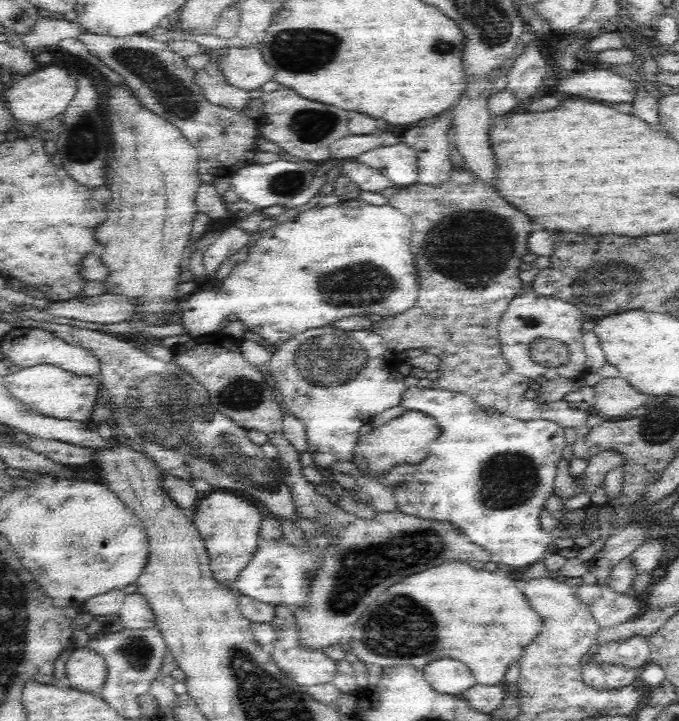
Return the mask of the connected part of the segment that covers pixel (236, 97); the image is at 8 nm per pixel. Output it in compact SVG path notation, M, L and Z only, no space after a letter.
M209 58L208 65L195 73L195 81L200 86L204 97L214 105L238 111L242 114L250 100L246 90L232 86L219 69L219 64L213 58Z

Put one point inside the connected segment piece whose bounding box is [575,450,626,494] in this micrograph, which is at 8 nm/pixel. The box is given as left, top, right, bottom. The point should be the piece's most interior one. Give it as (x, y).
(599, 465)

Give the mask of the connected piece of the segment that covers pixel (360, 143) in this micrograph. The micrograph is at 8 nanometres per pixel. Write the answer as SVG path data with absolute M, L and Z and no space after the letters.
M368 134L368 136L348 136L338 142L334 141L329 148L331 159L358 158L372 148L380 146L392 146L400 142L394 134Z

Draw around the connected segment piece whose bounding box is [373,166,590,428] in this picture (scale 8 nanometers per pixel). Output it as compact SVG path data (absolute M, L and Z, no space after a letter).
M462 166L461 171L454 167L450 178L438 186L416 183L398 188L387 204L401 210L411 220L411 251L415 258L419 293L417 301L404 313L374 323L373 332L383 339L384 345L394 354L422 349L427 354L438 356L440 376L430 388L466 394L485 411L496 408L499 413L517 419L550 419L564 428L585 424L590 411L570 407L564 400L544 405L527 400L524 394L533 381L516 374L501 352L500 318L510 301L526 289L520 280L520 264L522 257L529 253L530 218L502 200L496 190L474 177L466 166Z

